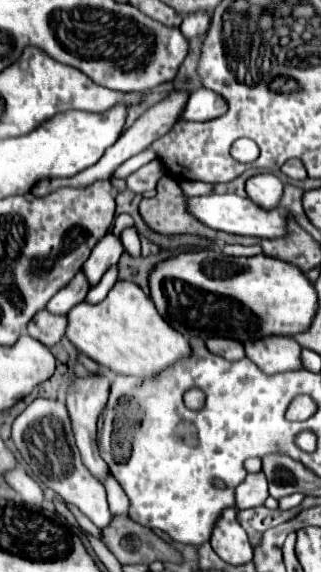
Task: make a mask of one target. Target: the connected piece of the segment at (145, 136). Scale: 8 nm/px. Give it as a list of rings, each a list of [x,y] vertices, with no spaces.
[[[175,89],[175,91],[171,91],[171,95],[167,95],[167,97],[165,97],[163,101],[159,101],[157,105],[149,107],[129,129],[125,129],[125,131],[121,133],[121,137],[117,139],[117,143],[105,151],[105,155],[99,159],[97,165],[93,165],[93,167],[89,167],[89,169],[85,169],[85,171],[81,171],[81,173],[77,173],[75,177],[69,177],[69,179],[43,179],[43,181],[35,183],[35,187],[31,189],[31,193],[33,193],[33,195],[47,195],[47,193],[51,193],[51,191],[55,191],[55,189],[59,189],[59,187],[87,187],[87,185],[91,185],[91,183],[95,183],[95,181],[99,181],[99,179],[109,179],[111,173],[115,171],[115,167],[119,167],[125,159],[129,159],[129,157],[133,157],[133,155],[145,151],[153,141],[157,141],[157,139],[163,137],[167,131],[171,131],[171,127],[179,121],[181,113],[183,113],[183,109],[185,109],[185,105],[187,105],[189,95],[191,95],[191,93],[189,93],[187,89],[179,89],[179,91]]]

